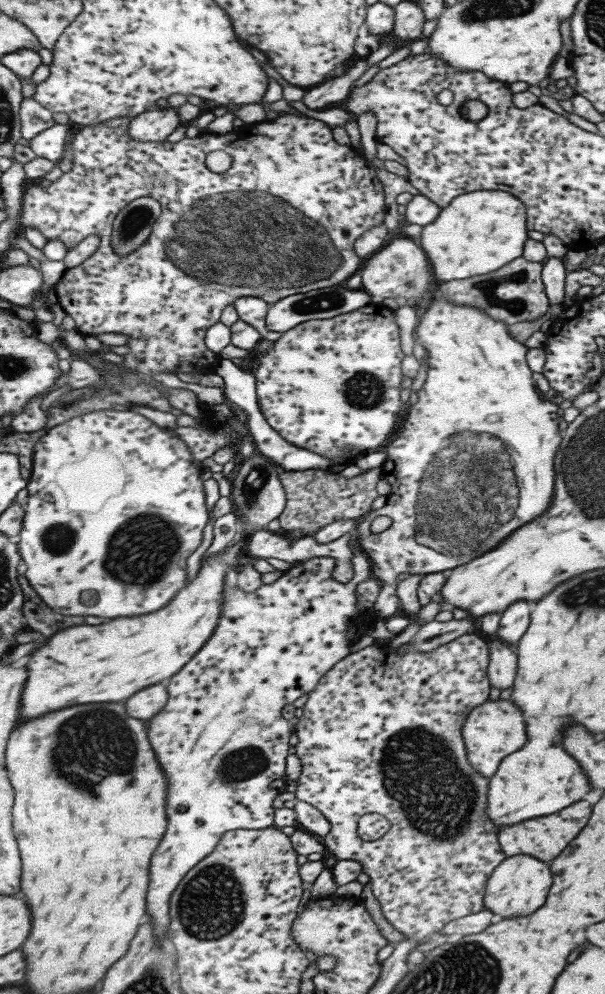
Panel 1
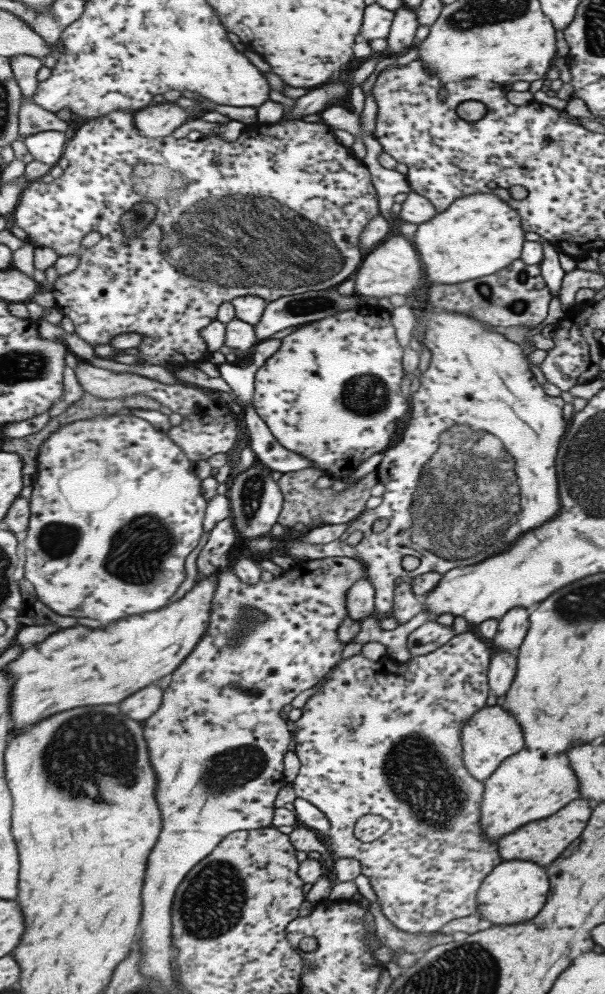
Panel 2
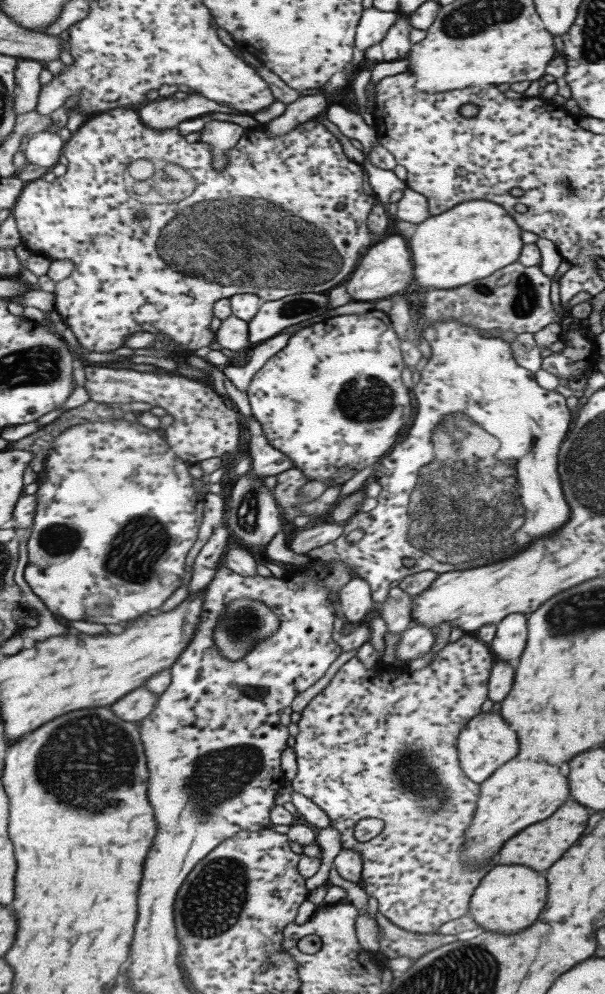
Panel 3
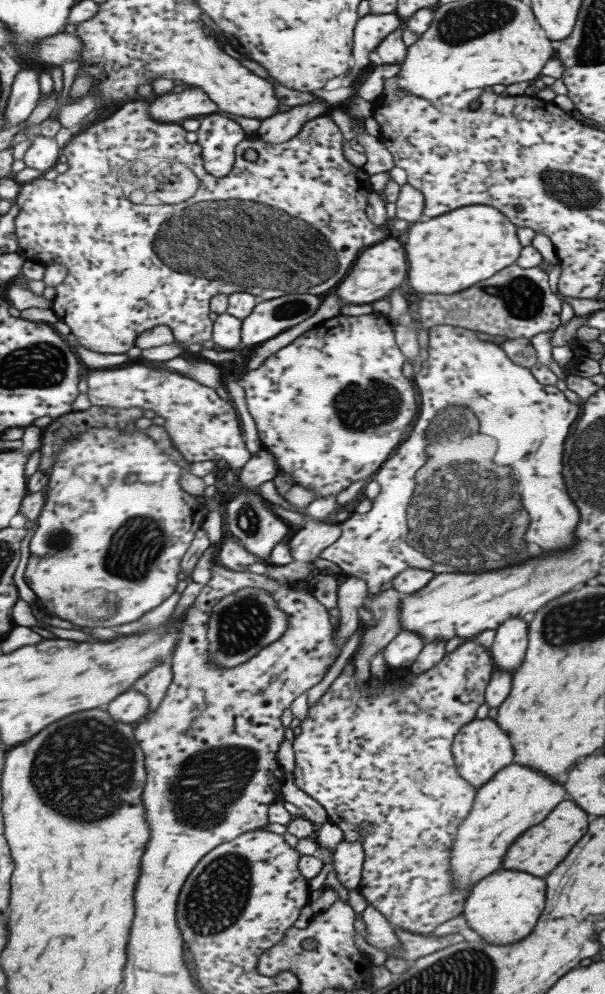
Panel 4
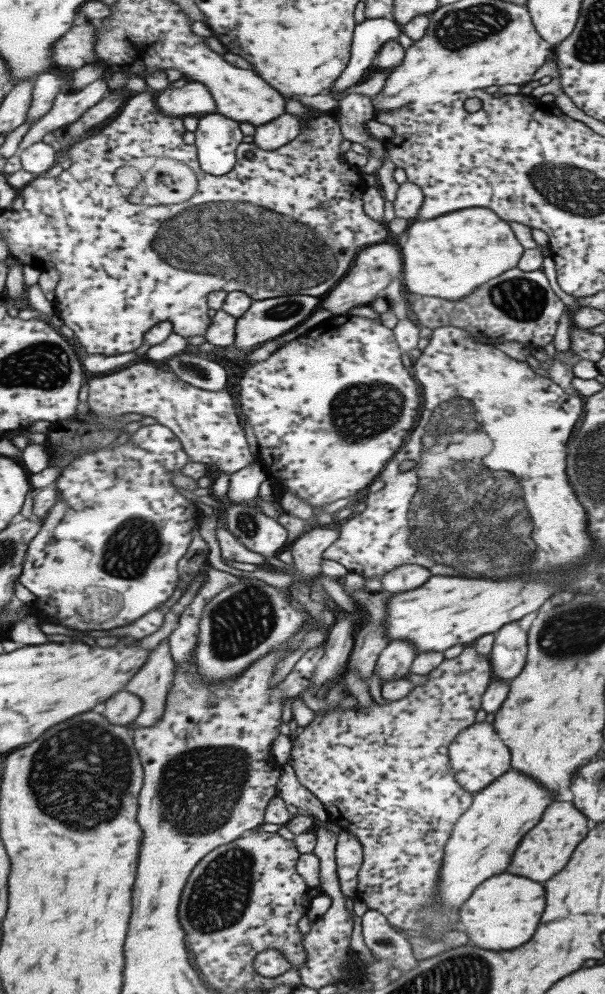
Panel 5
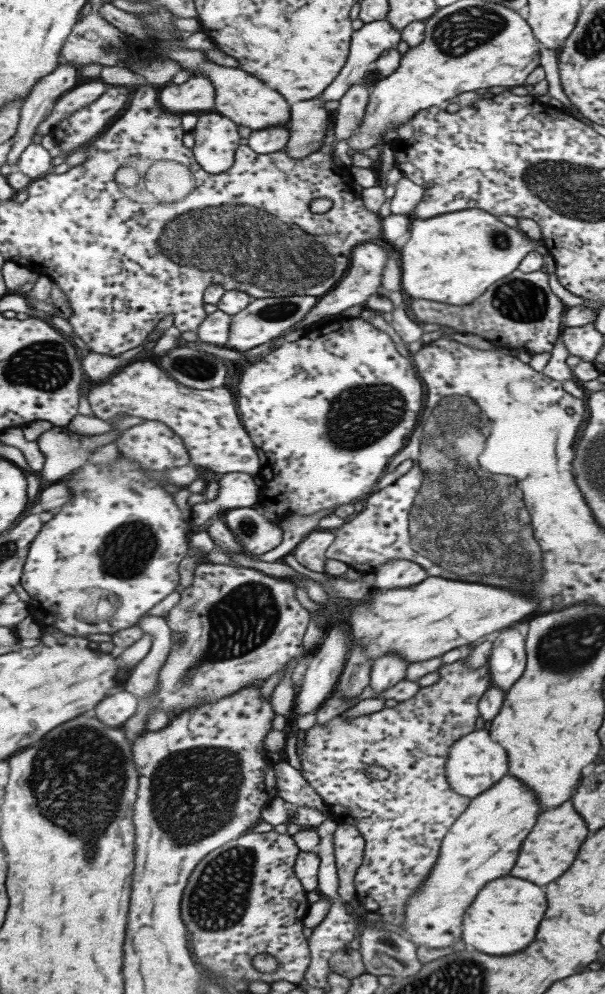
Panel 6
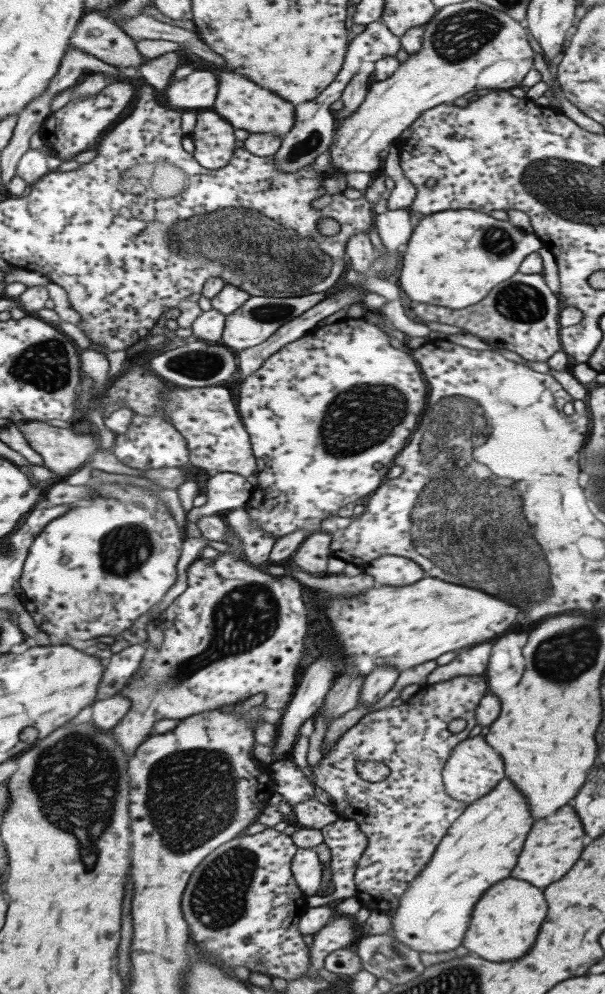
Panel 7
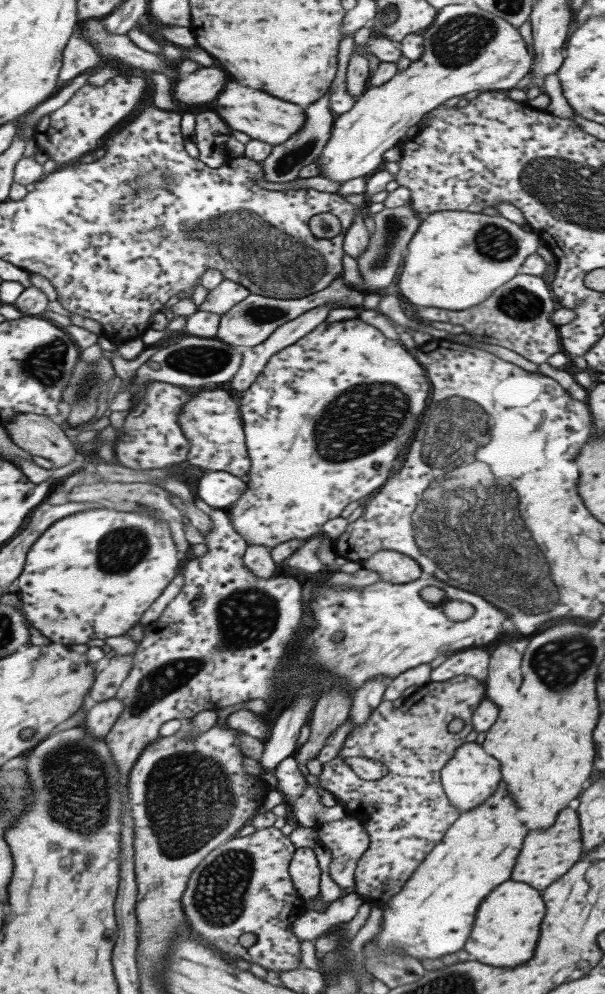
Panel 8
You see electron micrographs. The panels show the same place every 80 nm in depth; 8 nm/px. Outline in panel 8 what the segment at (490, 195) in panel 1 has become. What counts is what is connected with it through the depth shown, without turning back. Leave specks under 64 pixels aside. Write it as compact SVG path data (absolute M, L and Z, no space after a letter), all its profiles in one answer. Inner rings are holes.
M441 210L424 216L407 244L407 256L403 258L403 268L397 276L397 288L411 304L431 306L443 310L465 310L483 302L497 286L519 273L525 258L533 254L539 246L539 238L529 229L509 222L501 216L461 210Z

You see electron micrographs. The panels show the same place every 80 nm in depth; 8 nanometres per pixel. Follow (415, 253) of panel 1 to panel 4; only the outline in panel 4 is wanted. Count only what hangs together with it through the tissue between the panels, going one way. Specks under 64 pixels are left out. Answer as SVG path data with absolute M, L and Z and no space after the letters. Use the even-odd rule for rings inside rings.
M387 238L358 253L350 271L337 286L337 296L341 304L369 304L383 298L389 290L397 288L405 280L405 252L400 238Z

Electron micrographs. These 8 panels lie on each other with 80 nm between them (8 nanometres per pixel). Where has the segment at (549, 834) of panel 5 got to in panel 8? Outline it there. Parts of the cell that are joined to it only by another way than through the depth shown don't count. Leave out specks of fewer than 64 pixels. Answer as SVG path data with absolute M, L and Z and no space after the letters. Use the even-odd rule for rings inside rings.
M571 808L559 810L559 816L549 826L549 830L529 830L527 838L523 838L523 848L515 860L511 880L525 882L535 890L543 890L559 876L563 876L581 854L581 838L579 838L579 822L577 814Z

